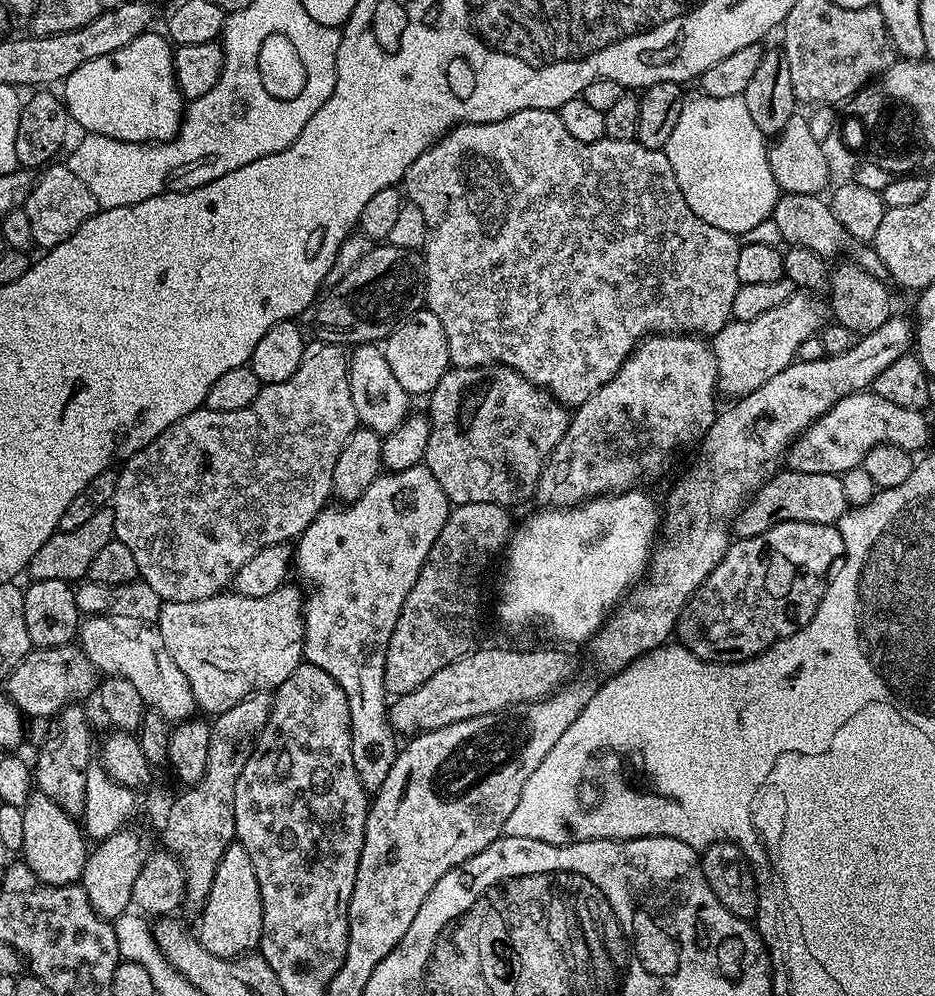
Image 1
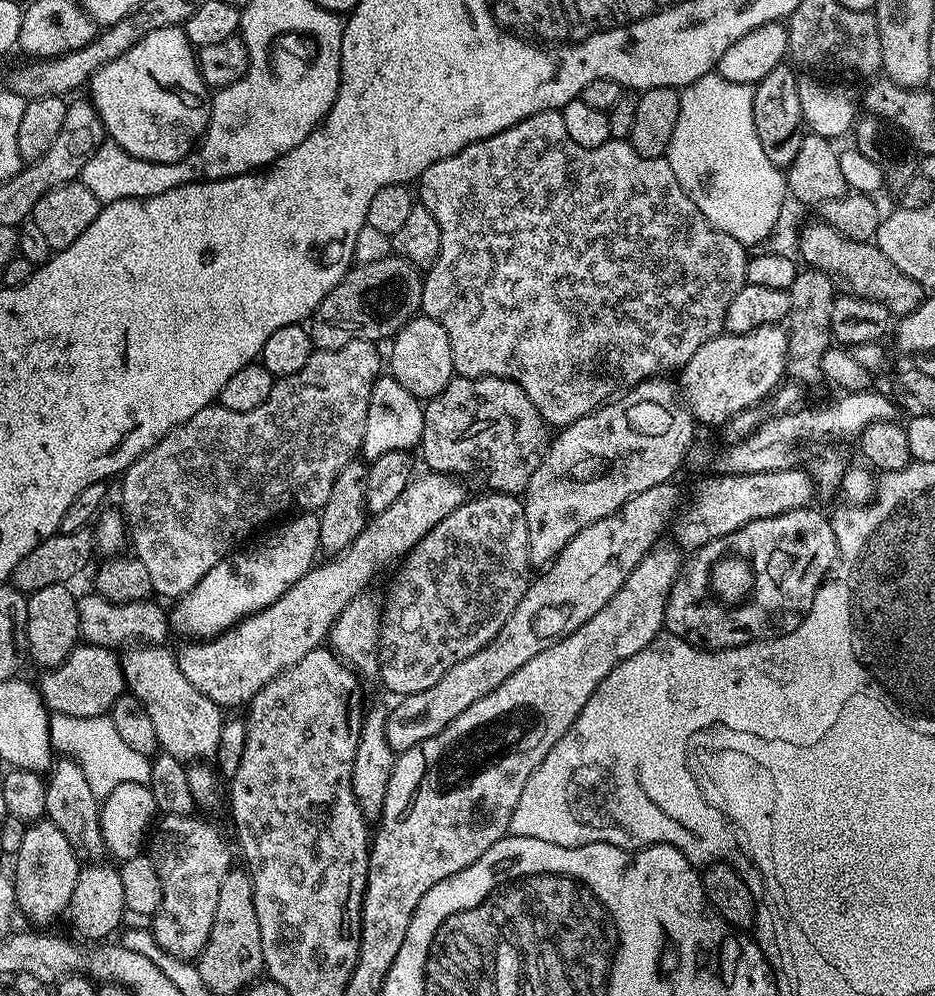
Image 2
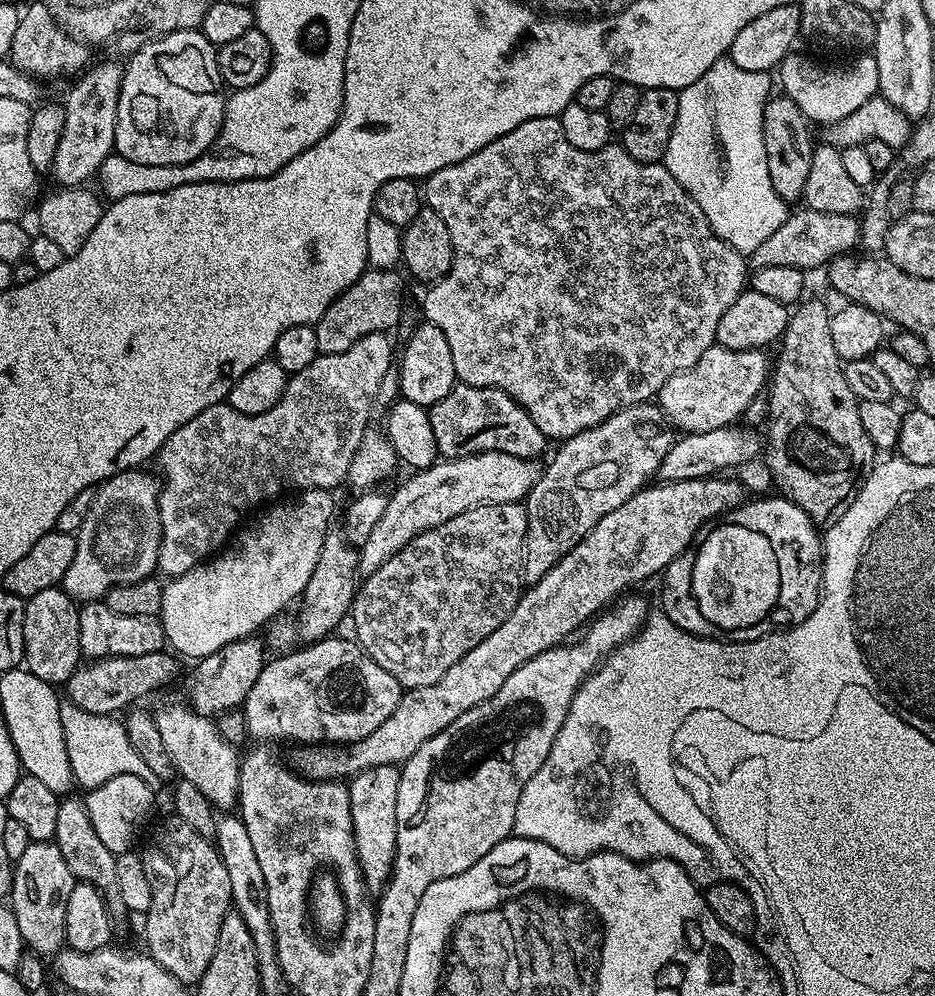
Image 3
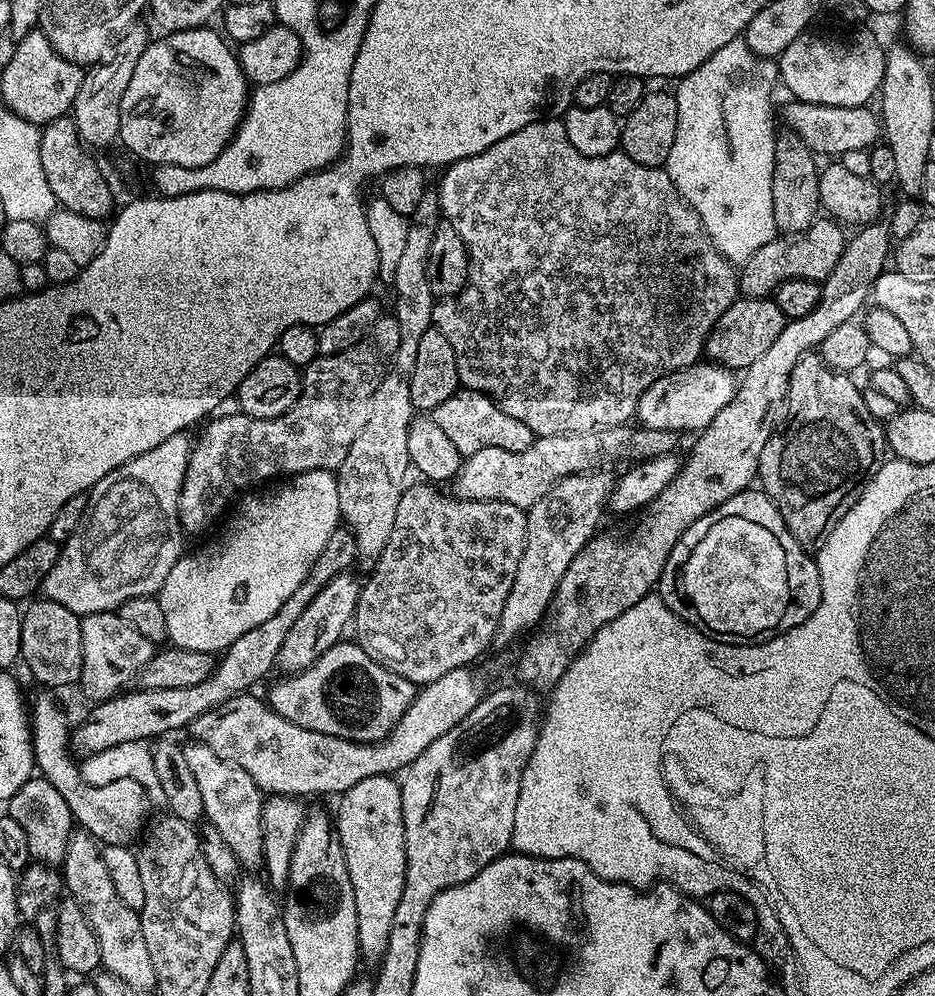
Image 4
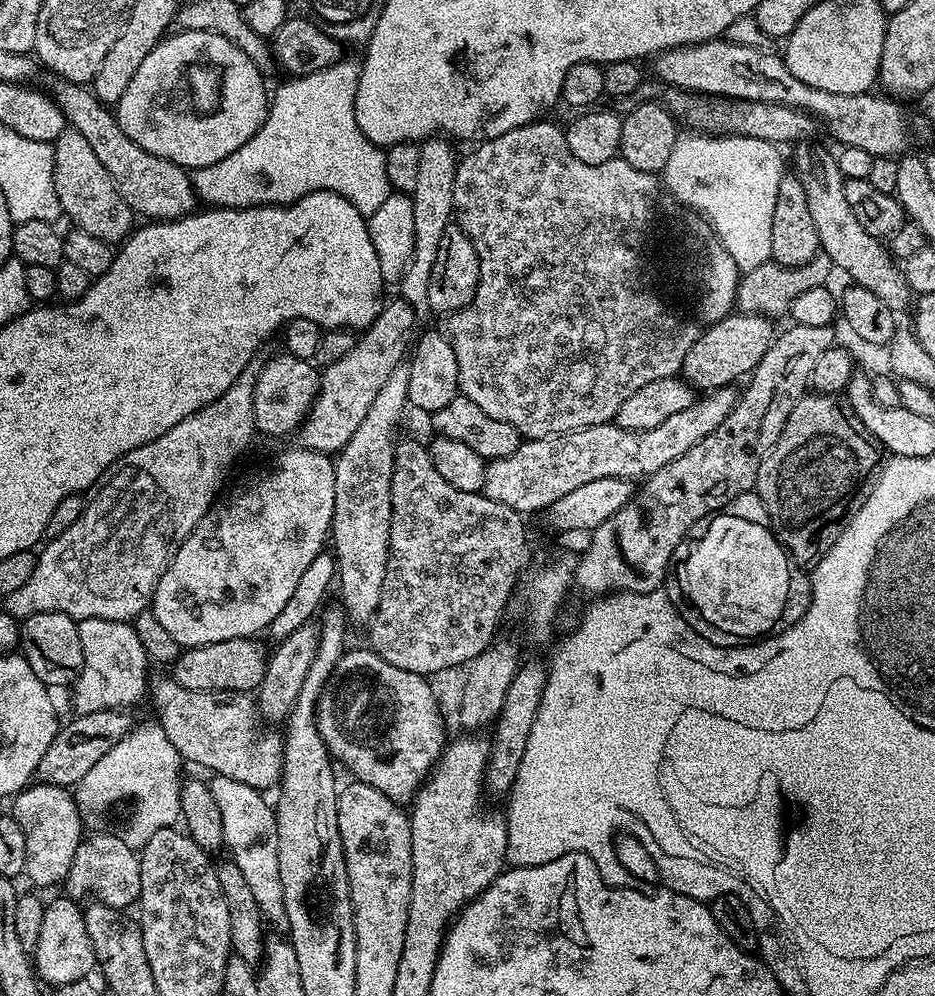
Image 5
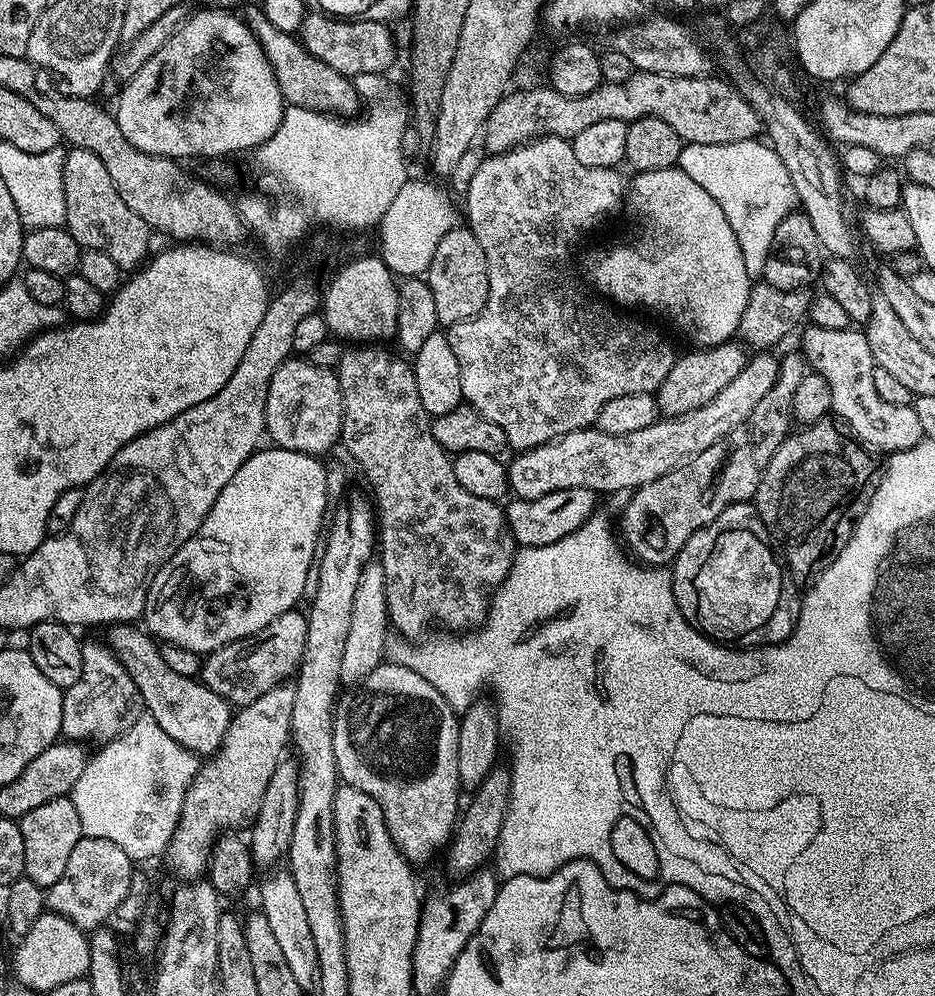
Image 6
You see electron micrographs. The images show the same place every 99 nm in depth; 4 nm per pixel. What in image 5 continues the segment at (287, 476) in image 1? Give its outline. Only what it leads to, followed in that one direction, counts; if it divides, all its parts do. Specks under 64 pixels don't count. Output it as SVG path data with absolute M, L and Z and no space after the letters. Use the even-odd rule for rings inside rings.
M393 298L389 304L387 301L381 307L376 321L368 328L363 329L362 335L357 339L354 350L350 350L350 354L338 358L338 362L323 365L320 372L320 389L316 391L316 400L304 423L298 429L299 447L325 454L338 454L344 449L346 442L350 442L350 438L354 438L354 430L358 430L358 426L362 426L362 418L366 418L366 410L370 410L370 402L374 402L374 397L378 395L378 390L382 390L386 378L390 378L390 374L397 366L405 363L418 332L416 323L418 323L418 317L414 309L404 300Z

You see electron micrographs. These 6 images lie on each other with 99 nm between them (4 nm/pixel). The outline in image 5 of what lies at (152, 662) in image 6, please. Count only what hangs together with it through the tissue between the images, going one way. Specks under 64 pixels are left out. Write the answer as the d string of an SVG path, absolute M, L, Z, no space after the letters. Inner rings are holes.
M171 675L151 681L150 700L156 703L158 723L178 750L181 761L209 768L209 773L242 782L251 788L275 789L284 770L281 733L264 732L257 701L243 692L199 692L178 686Z

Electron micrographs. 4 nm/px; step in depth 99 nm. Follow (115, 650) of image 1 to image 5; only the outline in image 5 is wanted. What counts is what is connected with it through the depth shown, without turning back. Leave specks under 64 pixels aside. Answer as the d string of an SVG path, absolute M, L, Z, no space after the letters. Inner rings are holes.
M213 775L211 779L214 802L218 802L218 811L222 813L224 848L232 851L229 852L230 859L246 877L265 921L271 927L273 924L280 928L276 930L287 929L286 902L282 898L282 878L278 874L278 826L273 805L264 801L265 793L261 789L234 782L225 776Z

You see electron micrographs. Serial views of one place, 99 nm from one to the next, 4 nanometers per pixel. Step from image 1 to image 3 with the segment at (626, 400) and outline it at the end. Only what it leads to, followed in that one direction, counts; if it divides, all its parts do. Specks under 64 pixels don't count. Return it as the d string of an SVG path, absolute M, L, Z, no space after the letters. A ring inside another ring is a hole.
M651 403L632 404L629 408L618 410L598 426L582 430L577 436L568 437L557 447L560 449L553 454L548 465L543 465L538 482L528 491L526 497L528 525L522 569L525 585L537 584L542 574L555 566L571 548L578 546L578 542L586 538L586 534L590 534L592 527L602 518L606 518L610 510L618 510L618 506L622 506L626 498L640 491L659 473L662 458L666 458L666 450L670 450L674 439L673 429L665 426L661 420L661 413Z

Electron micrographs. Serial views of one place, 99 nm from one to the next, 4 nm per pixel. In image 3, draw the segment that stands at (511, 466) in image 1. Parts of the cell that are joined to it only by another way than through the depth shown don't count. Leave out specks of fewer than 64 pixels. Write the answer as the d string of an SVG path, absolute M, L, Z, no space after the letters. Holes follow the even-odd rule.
M458 382L452 387L450 394L442 398L442 402L433 404L428 409L428 417L430 418L430 430L434 430L436 451L446 460L457 460L479 452L501 452L502 454L514 454L523 460L536 460L544 444L546 445L546 437L542 434L542 430L538 430L538 426L534 426L534 418L530 418L530 414L526 414L526 410L518 402L514 402L510 394L497 388L479 388Z

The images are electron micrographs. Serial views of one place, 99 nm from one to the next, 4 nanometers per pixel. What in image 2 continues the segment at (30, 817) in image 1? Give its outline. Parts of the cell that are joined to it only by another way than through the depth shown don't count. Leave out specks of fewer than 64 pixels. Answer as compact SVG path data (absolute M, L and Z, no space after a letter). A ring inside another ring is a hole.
M47 818L29 823L22 834L22 847L15 854L16 872L16 907L21 917L29 920L29 925L52 924L59 916L68 911L70 894L74 894L74 882L78 882L78 874L82 861L74 854L70 842L66 842L66 834L54 826Z

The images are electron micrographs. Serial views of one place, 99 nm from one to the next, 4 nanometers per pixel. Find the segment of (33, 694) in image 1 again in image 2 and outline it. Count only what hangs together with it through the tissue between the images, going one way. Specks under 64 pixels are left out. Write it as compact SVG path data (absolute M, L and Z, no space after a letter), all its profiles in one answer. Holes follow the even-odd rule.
M81 643L56 668L49 668L38 681L40 696L49 713L70 714L74 718L94 718L111 713L114 702L125 695L124 666L113 649Z

